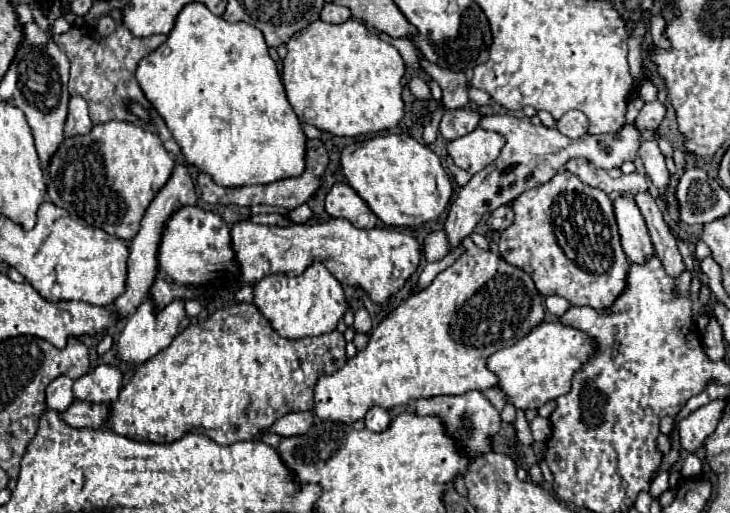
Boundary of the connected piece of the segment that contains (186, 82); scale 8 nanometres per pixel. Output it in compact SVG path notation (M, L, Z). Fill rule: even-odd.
M192 2L192 4L184 6L182 12L178 14L172 32L168 34L168 40L138 62L136 80L138 80L144 96L158 110L158 114L164 118L168 130L172 132L174 140L178 142L186 162L196 166L198 172L206 172L218 186L234 188L234 186L246 186L246 184L270 184L274 180L284 180L284 178L290 178L290 176L300 176L304 172L304 168L306 168L306 140L308 138L306 138L306 134L302 130L302 122L298 120L296 112L292 110L292 106L290 106L290 102L286 98L278 66L270 58L268 44L264 42L264 36L262 36L262 32L258 32L258 28L254 28L254 26L250 26L246 22L226 22L224 18L214 16L204 4Z

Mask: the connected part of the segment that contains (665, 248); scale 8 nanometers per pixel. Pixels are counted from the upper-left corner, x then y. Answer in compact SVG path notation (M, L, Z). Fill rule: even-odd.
M650 192L636 194L634 200L646 220L648 230L650 230L650 238L652 238L656 256L662 260L662 264L666 266L666 272L670 276L678 276L684 270L684 262L682 262L682 256L676 248L676 238L670 234L668 224L664 222L656 200L650 196Z

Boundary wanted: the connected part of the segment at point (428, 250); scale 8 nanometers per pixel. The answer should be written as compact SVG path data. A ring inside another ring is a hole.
M436 230L436 232L426 236L426 240L424 240L424 256L426 256L428 262L442 260L448 254L448 250L450 250L450 246L448 246L444 230Z

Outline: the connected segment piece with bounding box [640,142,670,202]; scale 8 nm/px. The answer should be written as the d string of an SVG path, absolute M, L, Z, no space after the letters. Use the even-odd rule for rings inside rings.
M644 142L640 146L640 158L646 166L646 176L652 180L652 184L660 192L660 200L666 202L666 188L670 182L670 172L666 168L666 160L658 148L656 142Z

